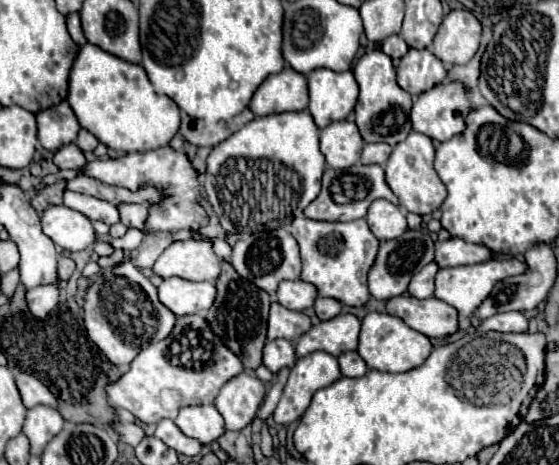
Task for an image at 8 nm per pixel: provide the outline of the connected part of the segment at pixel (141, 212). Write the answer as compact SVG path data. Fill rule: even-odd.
M119 204L117 208L119 208L119 214L121 214L121 222L127 228L145 230L147 216L149 216L149 206L147 204Z

